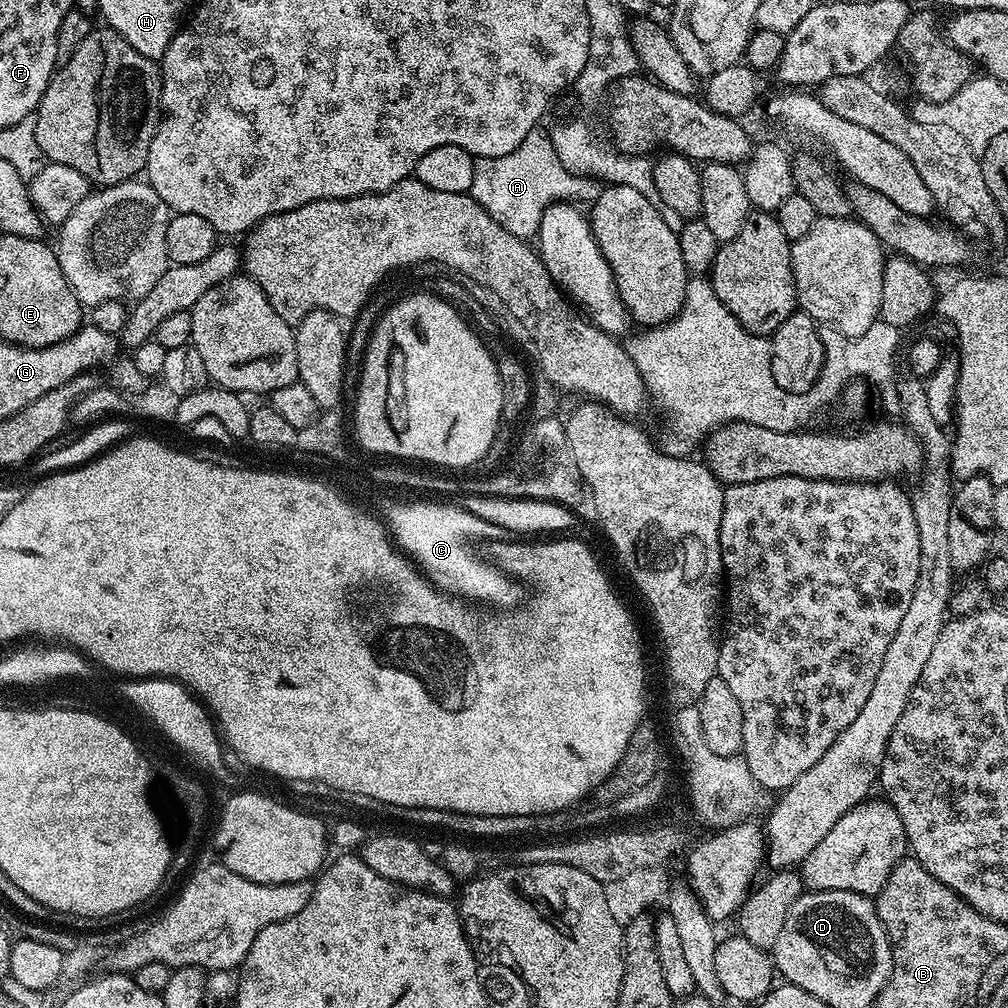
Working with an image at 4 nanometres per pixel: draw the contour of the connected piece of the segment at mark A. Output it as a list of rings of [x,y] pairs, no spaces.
[[[537,126],[526,134],[526,138],[522,138],[522,146],[518,146],[518,150],[510,150],[510,154],[502,154],[498,158],[475,157],[470,195],[484,207],[490,218],[494,218],[494,222],[498,222],[498,226],[510,230],[510,234],[515,236],[532,238],[540,231],[542,214],[552,204],[579,202],[590,206],[602,198],[605,187],[602,180],[575,176],[566,170],[554,152],[549,129]]]

